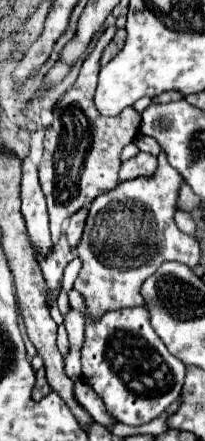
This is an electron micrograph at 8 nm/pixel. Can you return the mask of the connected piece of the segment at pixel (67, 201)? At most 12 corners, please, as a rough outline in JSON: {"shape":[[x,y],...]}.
{"shape":[[106,28],[46,128],[40,186],[52,242],[118,186],[140,114],[98,114]]}

